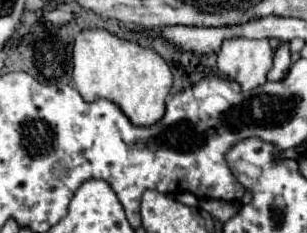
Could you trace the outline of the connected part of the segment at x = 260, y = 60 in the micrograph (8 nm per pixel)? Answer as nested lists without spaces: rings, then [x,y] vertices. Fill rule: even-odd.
[[[225,39],[217,53],[217,67],[245,91],[263,85],[269,69],[273,67],[273,49],[269,39]]]

